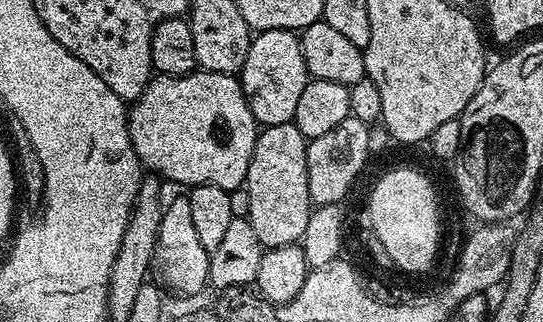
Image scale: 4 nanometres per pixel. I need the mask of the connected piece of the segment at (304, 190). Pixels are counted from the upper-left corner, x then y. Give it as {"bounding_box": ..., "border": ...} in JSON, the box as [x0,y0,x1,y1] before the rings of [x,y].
{"bounding_box":[246,122,314,249],"border":[[[294,122],[264,128],[256,137],[246,181],[250,198],[246,219],[254,226],[254,234],[258,234],[258,242],[265,249],[303,241],[306,222],[310,222],[314,207],[310,198],[307,153],[308,140]]]}

